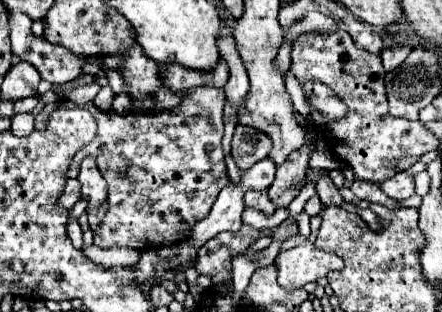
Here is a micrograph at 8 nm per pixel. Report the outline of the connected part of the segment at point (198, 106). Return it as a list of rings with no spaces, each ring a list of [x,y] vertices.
[[[199,87],[191,89],[177,107],[165,109],[159,113],[127,113],[119,115],[115,111],[101,111],[95,103],[83,105],[97,119],[97,137],[85,145],[73,159],[67,171],[67,177],[79,175],[79,165],[83,159],[93,157],[101,175],[107,181],[109,189],[109,211],[99,231],[95,233],[95,245],[101,249],[109,249],[113,245],[131,247],[137,251],[159,249],[165,245],[175,245],[189,235],[193,223],[207,217],[211,205],[215,203],[219,191],[223,189],[223,175],[227,173],[221,137],[223,137],[223,105],[225,95],[223,89],[217,87]]]

